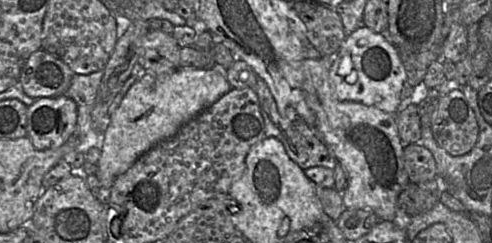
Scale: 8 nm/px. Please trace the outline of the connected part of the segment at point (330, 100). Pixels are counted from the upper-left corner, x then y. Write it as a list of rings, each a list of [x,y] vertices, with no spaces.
[[[309,46],[307,55],[304,83],[306,101],[316,115],[318,135],[346,172],[347,184],[342,192],[345,208],[368,209],[373,211],[379,220],[394,222],[398,197],[410,183],[404,167],[404,146],[398,133],[398,113],[388,113],[359,101],[340,101],[327,83],[330,57],[320,55],[312,46]]]

